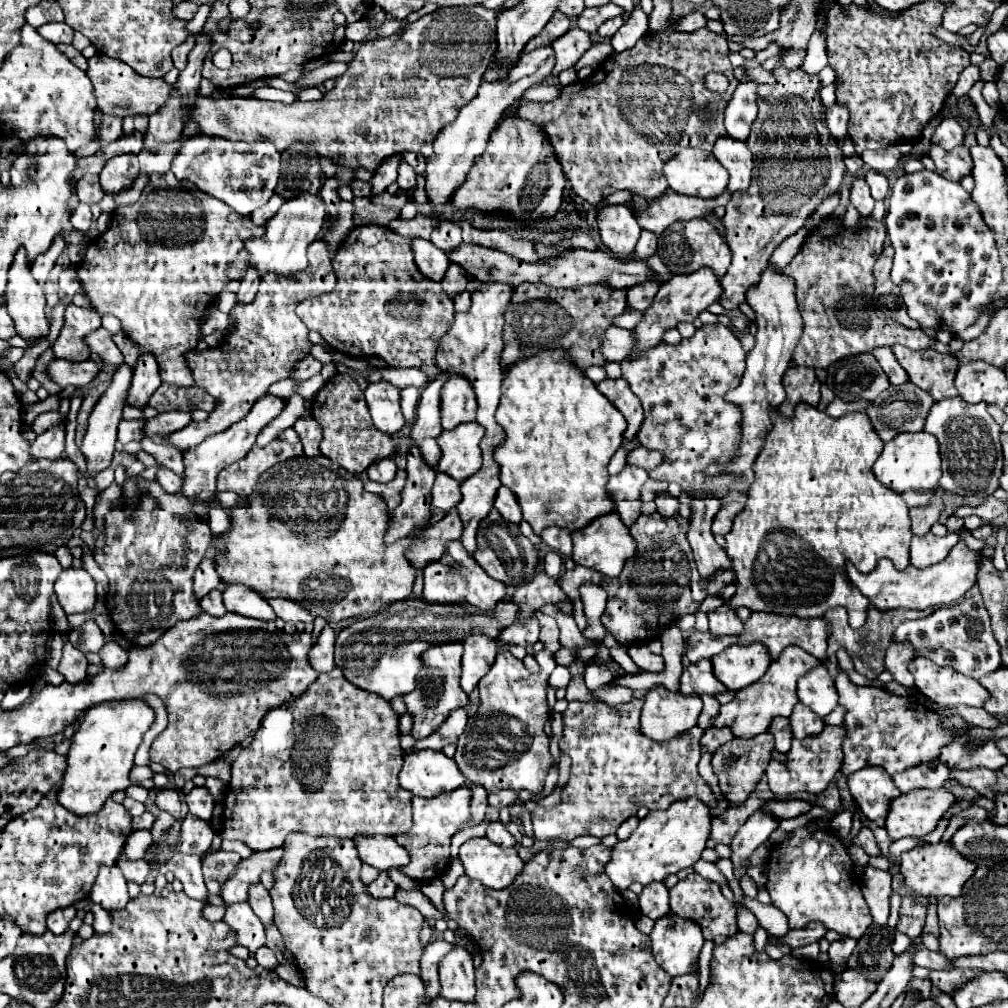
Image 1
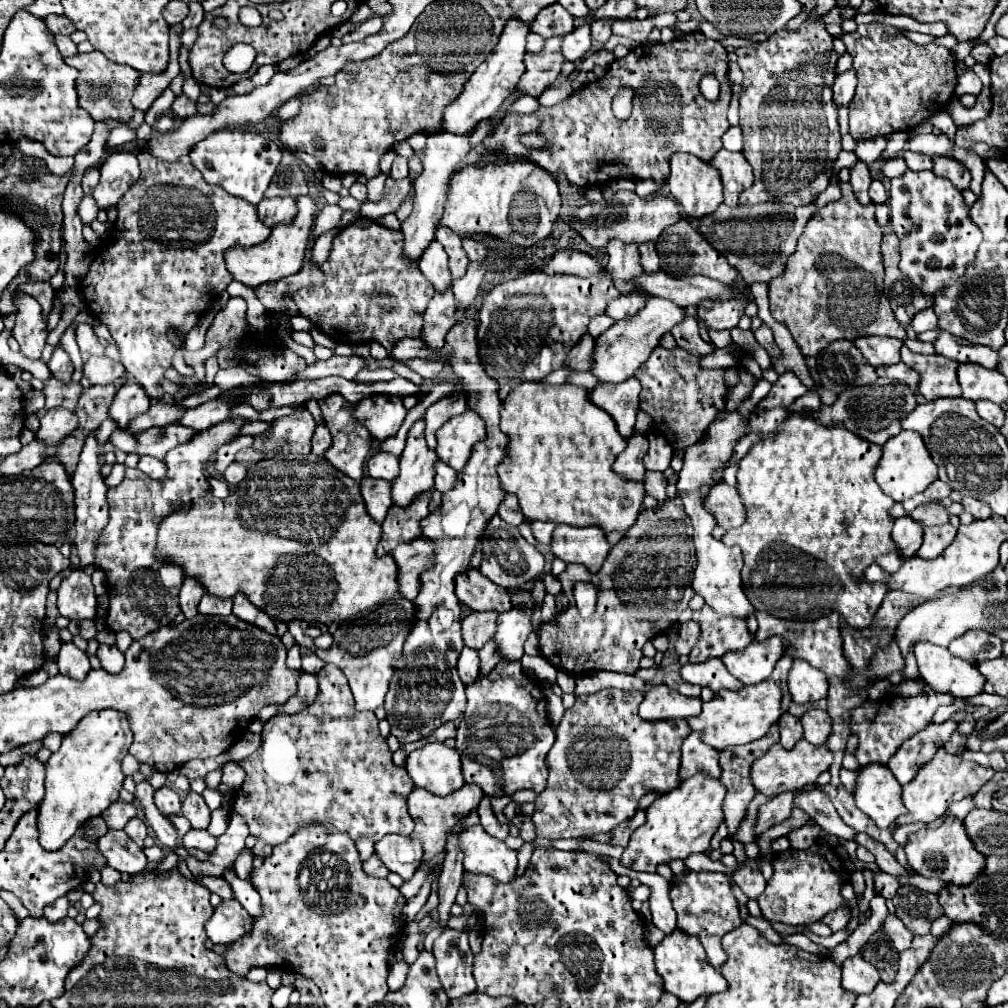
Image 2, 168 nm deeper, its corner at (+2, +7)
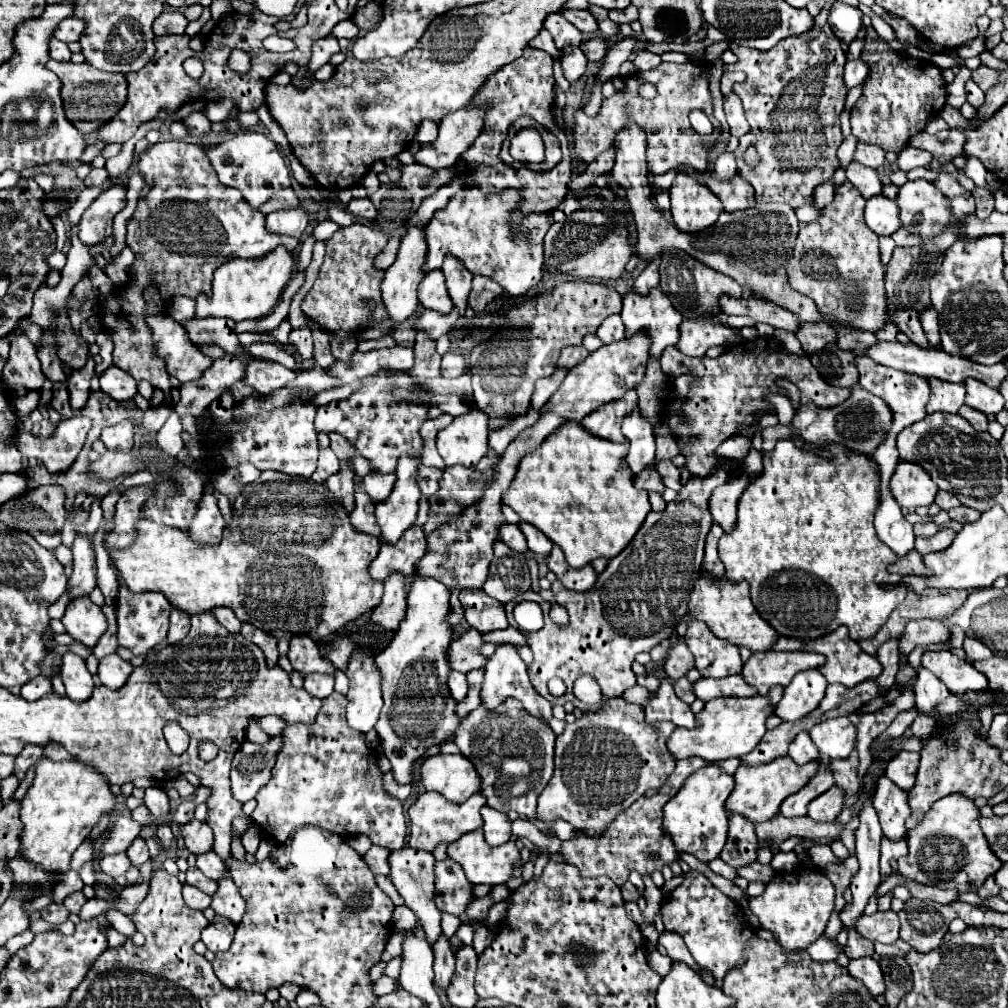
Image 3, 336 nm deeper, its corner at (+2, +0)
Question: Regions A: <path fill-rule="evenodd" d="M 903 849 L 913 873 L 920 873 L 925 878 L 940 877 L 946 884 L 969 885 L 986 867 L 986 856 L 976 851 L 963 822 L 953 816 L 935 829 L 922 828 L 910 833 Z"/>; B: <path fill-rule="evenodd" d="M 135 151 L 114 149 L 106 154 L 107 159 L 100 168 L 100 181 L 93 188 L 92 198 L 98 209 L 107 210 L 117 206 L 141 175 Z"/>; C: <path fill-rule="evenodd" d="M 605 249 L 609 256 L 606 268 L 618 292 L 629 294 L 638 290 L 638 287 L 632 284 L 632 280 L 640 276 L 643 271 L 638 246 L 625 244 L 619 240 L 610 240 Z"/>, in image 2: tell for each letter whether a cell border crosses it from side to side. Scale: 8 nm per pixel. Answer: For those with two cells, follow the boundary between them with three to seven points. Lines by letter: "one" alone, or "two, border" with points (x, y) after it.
A: one
B: one
C: one

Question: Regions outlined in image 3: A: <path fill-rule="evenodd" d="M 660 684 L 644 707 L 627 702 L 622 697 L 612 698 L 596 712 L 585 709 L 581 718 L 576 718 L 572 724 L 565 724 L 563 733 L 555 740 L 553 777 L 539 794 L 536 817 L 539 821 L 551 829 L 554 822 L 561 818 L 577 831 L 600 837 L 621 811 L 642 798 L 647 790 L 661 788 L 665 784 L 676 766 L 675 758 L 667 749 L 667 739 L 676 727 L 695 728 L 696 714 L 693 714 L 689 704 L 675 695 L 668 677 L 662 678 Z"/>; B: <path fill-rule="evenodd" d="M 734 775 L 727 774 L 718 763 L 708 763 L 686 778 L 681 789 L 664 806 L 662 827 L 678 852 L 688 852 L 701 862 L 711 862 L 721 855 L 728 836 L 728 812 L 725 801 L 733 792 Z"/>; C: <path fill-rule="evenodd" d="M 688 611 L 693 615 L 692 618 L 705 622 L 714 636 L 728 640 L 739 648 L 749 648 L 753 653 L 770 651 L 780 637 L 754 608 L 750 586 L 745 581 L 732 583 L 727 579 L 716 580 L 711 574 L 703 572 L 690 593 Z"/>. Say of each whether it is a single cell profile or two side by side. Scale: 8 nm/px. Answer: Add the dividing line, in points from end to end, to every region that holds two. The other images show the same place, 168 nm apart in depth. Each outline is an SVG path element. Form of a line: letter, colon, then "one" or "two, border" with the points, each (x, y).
A: two, border (644, 707), (643, 716), (649, 723), (667, 720), (675, 727)
B: one
C: one

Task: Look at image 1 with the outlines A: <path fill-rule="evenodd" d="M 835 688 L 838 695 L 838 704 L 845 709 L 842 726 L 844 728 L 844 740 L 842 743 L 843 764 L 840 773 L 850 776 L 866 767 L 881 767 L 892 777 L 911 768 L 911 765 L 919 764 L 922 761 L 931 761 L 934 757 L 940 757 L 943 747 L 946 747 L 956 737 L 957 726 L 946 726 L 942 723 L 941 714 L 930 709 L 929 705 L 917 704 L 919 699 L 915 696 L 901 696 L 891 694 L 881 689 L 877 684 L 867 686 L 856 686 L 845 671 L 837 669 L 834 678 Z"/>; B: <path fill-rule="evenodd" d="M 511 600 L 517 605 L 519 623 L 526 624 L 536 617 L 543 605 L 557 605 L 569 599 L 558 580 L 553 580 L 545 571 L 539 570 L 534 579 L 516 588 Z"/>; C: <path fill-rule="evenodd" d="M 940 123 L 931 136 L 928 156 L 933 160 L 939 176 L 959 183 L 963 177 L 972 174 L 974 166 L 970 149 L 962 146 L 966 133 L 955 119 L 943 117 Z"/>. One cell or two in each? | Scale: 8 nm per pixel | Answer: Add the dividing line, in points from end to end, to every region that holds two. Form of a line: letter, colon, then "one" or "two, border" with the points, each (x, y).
A: one
B: one
C: two, border (961, 145), (953, 147), (948, 151), (936, 144), (931, 147)

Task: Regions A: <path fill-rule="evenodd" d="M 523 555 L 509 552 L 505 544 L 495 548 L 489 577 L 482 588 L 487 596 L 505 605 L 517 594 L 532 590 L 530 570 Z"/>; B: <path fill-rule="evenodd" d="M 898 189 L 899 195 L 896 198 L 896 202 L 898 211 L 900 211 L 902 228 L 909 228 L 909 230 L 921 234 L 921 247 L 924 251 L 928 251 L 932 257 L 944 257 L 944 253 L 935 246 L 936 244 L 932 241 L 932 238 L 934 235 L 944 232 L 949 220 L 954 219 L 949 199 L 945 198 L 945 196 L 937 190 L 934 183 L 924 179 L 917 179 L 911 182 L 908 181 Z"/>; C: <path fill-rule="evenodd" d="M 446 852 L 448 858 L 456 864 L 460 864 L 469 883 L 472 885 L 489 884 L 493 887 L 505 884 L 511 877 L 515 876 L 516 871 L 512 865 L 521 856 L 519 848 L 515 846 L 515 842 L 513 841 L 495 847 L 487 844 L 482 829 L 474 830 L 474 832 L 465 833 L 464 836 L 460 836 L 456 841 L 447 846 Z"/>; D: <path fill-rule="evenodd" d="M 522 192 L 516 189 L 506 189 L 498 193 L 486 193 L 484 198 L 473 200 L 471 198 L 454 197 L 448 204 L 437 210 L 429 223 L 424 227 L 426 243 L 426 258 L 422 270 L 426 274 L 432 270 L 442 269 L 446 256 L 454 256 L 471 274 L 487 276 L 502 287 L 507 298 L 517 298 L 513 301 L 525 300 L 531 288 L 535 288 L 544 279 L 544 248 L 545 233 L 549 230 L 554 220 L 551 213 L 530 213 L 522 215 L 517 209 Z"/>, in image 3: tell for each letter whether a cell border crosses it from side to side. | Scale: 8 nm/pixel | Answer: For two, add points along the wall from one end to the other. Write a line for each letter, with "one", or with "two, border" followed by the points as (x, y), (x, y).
A: one
B: one
C: one
D: one

